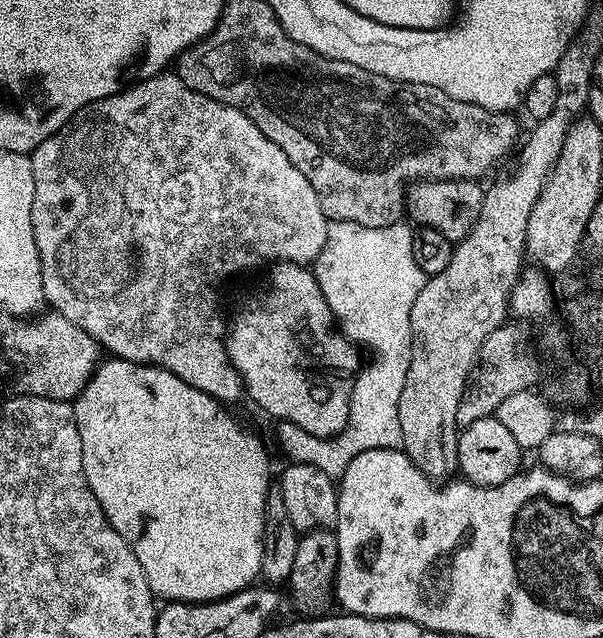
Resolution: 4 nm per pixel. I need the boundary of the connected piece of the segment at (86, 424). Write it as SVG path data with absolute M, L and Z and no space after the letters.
M109 357L98 362L96 370L87 381L87 385L72 400L75 425L79 429L79 445L83 445L83 473L91 493L99 501L107 521L127 541L127 545L139 557L143 573L151 585L154 596L175 603L214 603L217 599L228 599L229 596L246 590L258 582L263 561L263 533L265 532L265 502L269 496L269 455L261 444L261 439L253 431L240 427L226 408L212 399L207 393L187 385L175 373L152 363L133 363L130 359Z

